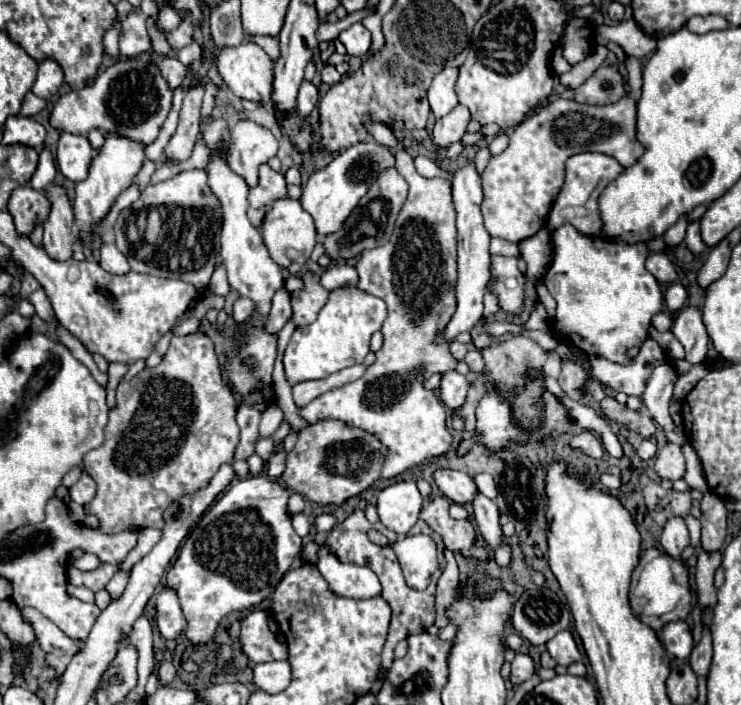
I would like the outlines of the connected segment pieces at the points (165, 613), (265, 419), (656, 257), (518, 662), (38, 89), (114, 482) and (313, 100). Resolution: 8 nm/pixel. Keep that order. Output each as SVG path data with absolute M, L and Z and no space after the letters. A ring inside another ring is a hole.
M166 584L156 596L156 624L166 640L176 638L186 628L186 620L178 604L176 590L168 588Z
M276 404L268 406L268 408L262 412L260 436L272 436L272 434L274 434L274 432L280 428L282 420L284 420L284 416L282 416L282 410L280 410Z
M650 252L646 260L646 268L662 284L670 284L676 280L674 264L666 252Z
M518 652L516 658L512 660L512 674L510 674L512 684L522 684L532 674L534 674L534 660L532 660L532 656Z
M48 58L38 62L38 74L36 74L36 82L32 86L32 92L38 98L52 98L56 94L56 90L60 88L60 84L64 82L64 74L62 68L56 64L56 60Z
M204 332L172 336L170 348L156 368L144 368L130 382L122 380L118 384L116 406L108 414L104 434L104 444L84 456L84 472L88 472L98 486L94 500L88 504L90 514L100 518L102 528L108 518L114 518L114 532L146 526L162 528L162 512L172 502L174 492L184 496L204 488L220 464L232 462L240 438L236 400L232 388L222 378L214 342Z
M304 80L300 84L300 92L298 92L298 98L296 98L296 106L298 106L300 116L306 118L316 104L318 104L318 88L310 80Z

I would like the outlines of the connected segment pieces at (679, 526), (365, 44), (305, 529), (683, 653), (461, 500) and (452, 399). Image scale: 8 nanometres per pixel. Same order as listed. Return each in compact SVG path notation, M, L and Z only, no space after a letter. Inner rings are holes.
M674 516L666 522L666 526L662 528L660 534L660 546L666 554L678 558L682 554L682 550L690 544L690 534L686 528L686 522L682 516Z
M360 22L342 30L338 40L346 46L348 54L352 56L366 56L370 50L370 32Z
M296 514L296 516L292 516L292 524L294 524L294 530L296 530L300 536L306 536L306 534L310 532L310 528L312 528L310 520L308 520L304 514Z
M668 622L660 630L660 640L674 658L688 658L692 652L692 634L686 622Z
M436 470L434 478L436 478L436 484L438 484L440 492L456 504L472 504L474 496L478 494L478 488L476 488L474 480L464 472Z
M458 372L442 374L440 398L448 408L452 408L452 410L462 408L462 404L466 402L466 396L468 396L468 380L466 380L466 376L462 376Z

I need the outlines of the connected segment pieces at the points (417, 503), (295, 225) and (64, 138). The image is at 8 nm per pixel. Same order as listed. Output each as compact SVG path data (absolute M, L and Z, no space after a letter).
M396 482L384 488L378 494L378 516L380 522L396 532L408 534L408 530L416 524L422 508L422 496L416 488L416 482Z
M280 198L272 204L272 208L264 216L260 234L262 234L262 240L264 240L272 260L282 268L288 268L292 262L306 264L312 254L312 248L316 244L316 228L314 228L312 216L300 206L298 200L292 200L292 198Z
M70 132L60 134L56 162L58 162L60 172L68 180L72 180L72 182L84 180L88 174L92 156L94 156L94 148L90 146L86 136L76 136Z

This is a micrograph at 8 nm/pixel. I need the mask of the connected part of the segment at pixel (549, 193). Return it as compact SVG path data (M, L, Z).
M630 92L616 104L604 106L556 98L520 122L510 132L508 148L492 156L482 174L482 216L486 232L508 242L522 242L544 228L552 202L564 184L564 162L580 152L608 154L624 168L636 164L644 154L644 146L636 140L636 100Z

